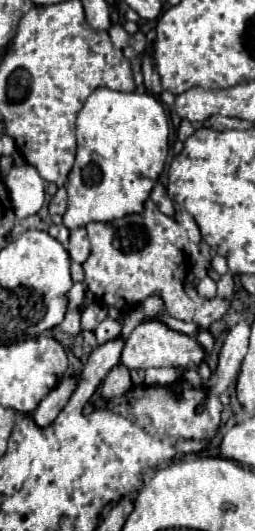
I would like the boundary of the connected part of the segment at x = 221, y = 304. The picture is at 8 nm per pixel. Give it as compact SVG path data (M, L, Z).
M214 297L214 299L204 301L204 307L194 317L194 321L200 329L206 329L206 327L210 327L210 323L214 323L216 319L222 319L226 313L228 313L228 301L220 299L220 297Z

